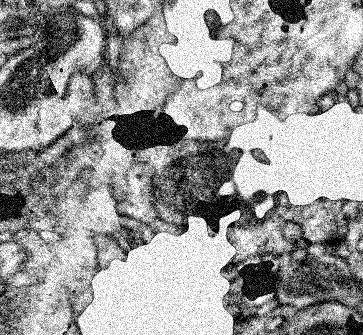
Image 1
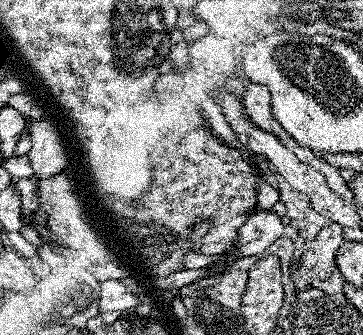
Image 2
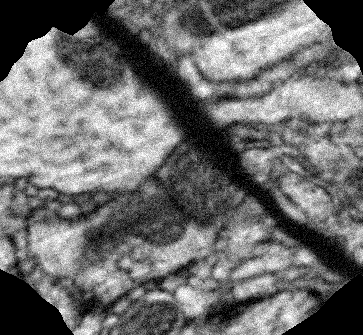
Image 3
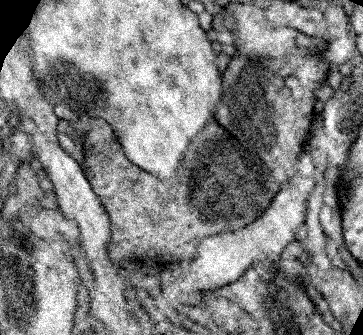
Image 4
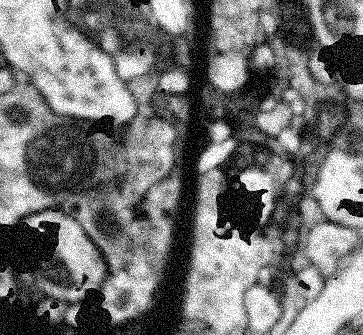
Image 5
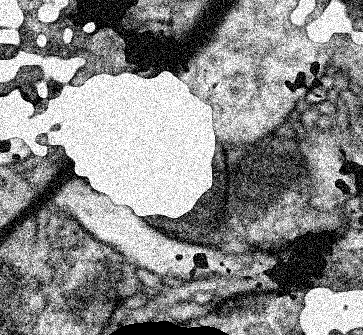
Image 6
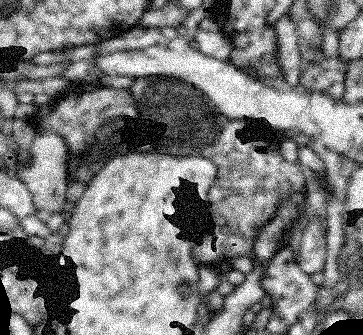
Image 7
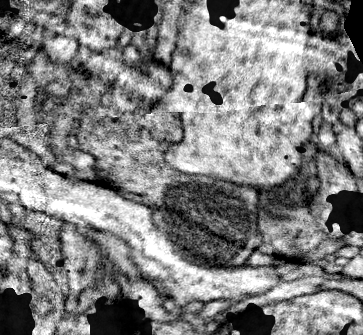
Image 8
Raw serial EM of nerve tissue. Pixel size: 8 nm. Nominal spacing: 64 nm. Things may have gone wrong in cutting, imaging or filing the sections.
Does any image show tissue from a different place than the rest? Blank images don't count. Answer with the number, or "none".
5

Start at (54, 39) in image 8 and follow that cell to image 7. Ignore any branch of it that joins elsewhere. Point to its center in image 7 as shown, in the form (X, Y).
(311, 253)

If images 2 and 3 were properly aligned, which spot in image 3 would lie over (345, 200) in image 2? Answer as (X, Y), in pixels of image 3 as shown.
(335, 88)

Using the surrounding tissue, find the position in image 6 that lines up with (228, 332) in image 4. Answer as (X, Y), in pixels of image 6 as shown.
(49, 259)

